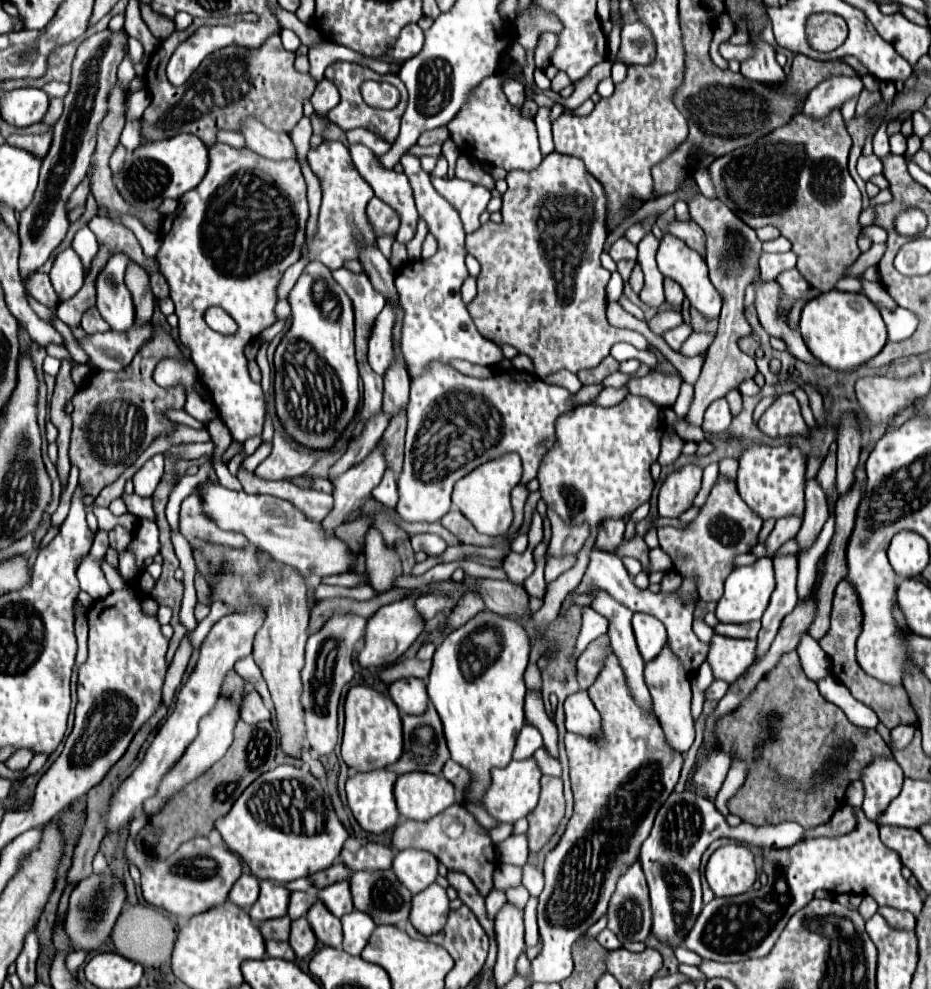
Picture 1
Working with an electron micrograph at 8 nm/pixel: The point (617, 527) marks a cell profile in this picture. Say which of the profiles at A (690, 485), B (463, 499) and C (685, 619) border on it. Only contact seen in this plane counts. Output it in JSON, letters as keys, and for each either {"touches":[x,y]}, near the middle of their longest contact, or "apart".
{"A":"apart","B":"apart","C":{"touches":[604,550]}}

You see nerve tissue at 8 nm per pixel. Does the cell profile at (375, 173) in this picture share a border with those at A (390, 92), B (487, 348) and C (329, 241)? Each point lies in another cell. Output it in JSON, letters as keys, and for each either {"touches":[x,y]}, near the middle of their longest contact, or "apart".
{"A":"apart","B":{"touches":[412,193]},"C":{"touches":[359,172]}}

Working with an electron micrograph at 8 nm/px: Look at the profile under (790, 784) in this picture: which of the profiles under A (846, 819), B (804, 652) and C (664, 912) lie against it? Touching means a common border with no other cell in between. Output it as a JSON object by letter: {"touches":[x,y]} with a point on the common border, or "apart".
{"A":{"touches":[827,822]},"B":{"touches":[802,668]},"C":{"touches":[775,825]}}

